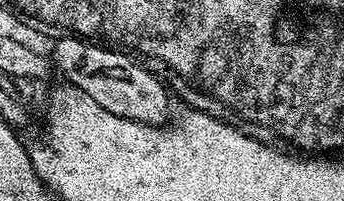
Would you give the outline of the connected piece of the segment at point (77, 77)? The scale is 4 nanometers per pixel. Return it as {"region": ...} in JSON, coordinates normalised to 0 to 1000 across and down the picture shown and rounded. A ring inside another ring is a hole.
{"region":[[[183,174],[174,189],[142,284],[157,338],[160,323],[172,338],[192,418],[247,453],[247,473],[259,473],[270,512],[282,512],[305,552],[328,552],[328,572],[352,592],[387,592],[413,622],[471,622],[488,597],[488,428],[465,388],[462,408],[448,383],[453,368],[424,318],[349,249],[314,244],[305,224],[247,204],[238,184]]]}

